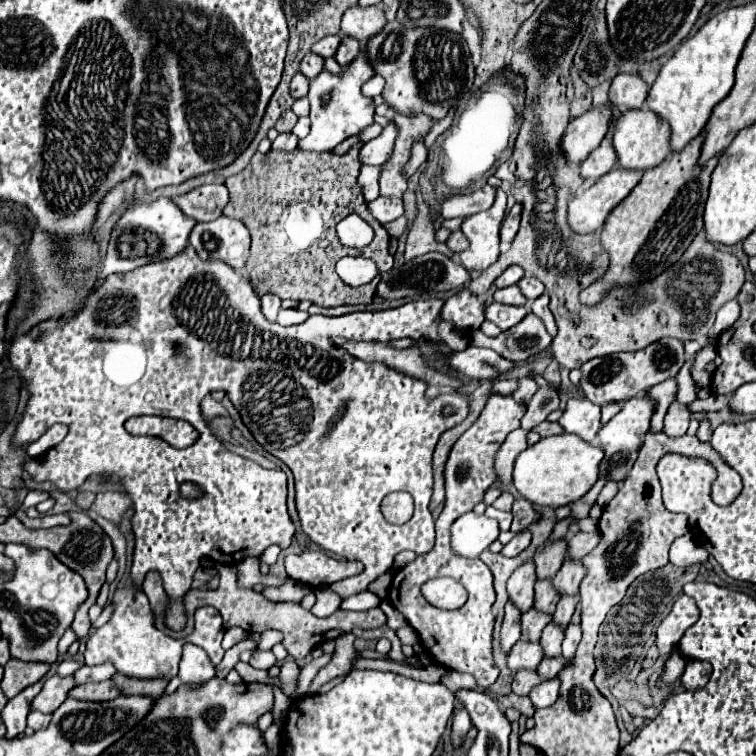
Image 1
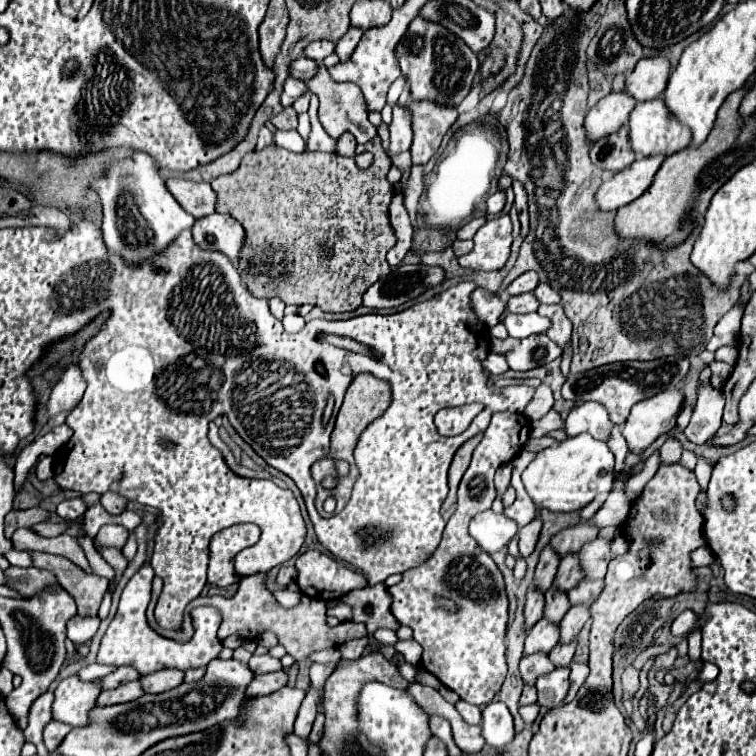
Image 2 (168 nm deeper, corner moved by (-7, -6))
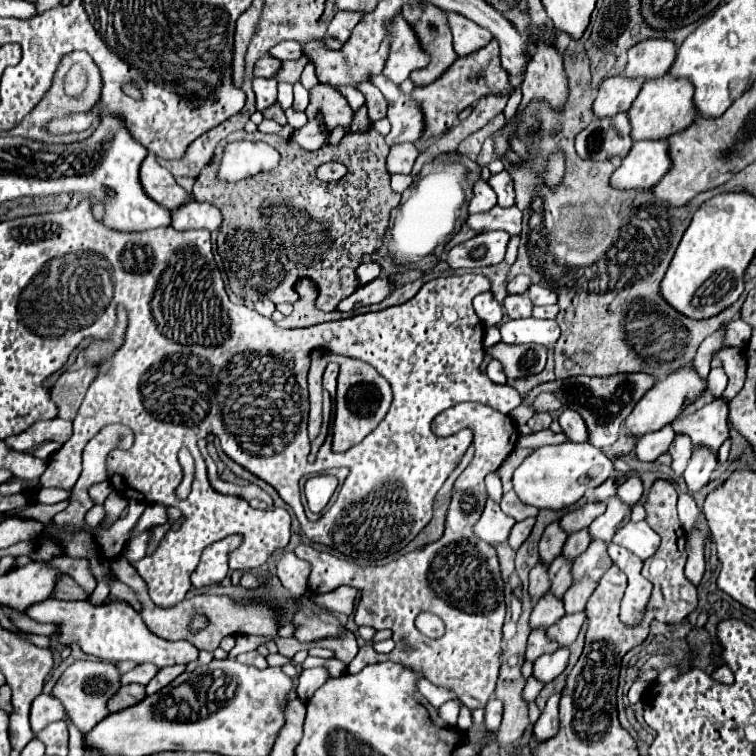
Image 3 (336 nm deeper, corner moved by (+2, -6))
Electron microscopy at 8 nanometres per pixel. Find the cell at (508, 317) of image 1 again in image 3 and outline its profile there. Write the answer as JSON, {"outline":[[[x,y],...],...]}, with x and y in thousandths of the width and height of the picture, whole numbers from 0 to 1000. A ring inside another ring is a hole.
{"outline":[[[667,422],[661,440],[667,454],[714,454],[730,459],[741,446],[741,433],[728,422]]]}

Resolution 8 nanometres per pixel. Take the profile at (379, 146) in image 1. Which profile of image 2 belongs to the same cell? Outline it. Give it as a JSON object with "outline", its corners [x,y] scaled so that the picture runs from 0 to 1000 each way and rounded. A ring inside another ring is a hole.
{"outline":[[[520,142],[520,163],[515,165],[517,173],[517,192],[515,205],[525,205],[533,200],[541,200],[546,187],[546,171],[544,171],[544,147],[541,142]]]}

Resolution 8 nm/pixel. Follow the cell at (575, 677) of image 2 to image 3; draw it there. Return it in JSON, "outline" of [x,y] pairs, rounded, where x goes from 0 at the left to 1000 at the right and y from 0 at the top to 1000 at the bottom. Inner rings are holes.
{"outline":[[[741,914],[728,919],[728,925],[722,927],[722,935],[714,946],[714,951],[706,959],[706,972],[720,980],[725,975],[733,975],[738,970],[738,930],[741,930]]]}

